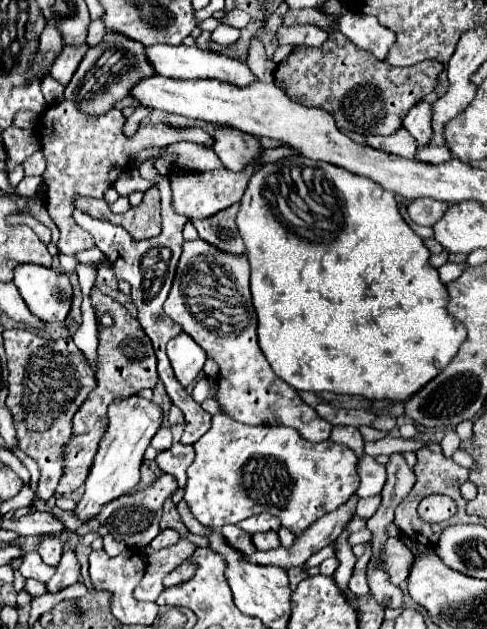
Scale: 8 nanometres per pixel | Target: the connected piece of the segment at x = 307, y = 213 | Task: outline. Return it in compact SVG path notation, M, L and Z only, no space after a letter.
M303 154L289 156L271 164L263 164L259 170L253 172L249 186L241 198L237 228L245 242L247 258L251 264L251 294L253 294L253 306L259 320L259 326L257 326L259 346L267 362L271 364L273 372L279 374L279 378L283 378L295 390L359 394L369 398L371 402L381 398L403 402L411 394L421 390L429 380L433 380L451 362L451 358L457 354L457 348L467 336L463 324L455 322L445 310L447 292L439 280L437 270L433 266L429 268L431 252L399 214L395 194L385 190L383 186L377 186L369 178L345 172L343 168L333 166L329 162L305 158Z

